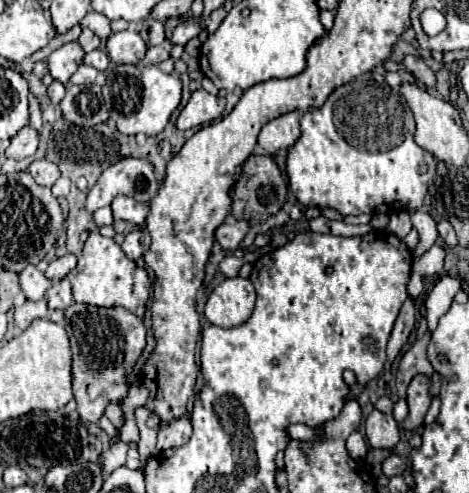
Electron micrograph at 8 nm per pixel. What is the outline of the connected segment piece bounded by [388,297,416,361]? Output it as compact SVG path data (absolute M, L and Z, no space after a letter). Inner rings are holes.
M408 297L400 309L400 315L392 329L392 337L388 341L388 359L390 361L396 359L402 345L408 341L408 335L414 329L414 323L416 323L416 307L414 307L414 299Z

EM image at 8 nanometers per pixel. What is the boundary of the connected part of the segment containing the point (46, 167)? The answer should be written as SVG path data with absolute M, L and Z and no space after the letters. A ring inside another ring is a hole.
M36 159L28 165L28 171L32 173L32 177L36 179L38 185L46 185L46 187L52 187L54 181L60 177L60 171L58 167L48 161L48 159Z

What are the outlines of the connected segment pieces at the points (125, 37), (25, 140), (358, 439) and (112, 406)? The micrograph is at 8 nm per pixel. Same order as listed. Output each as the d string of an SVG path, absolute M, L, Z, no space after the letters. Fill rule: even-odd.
M132 29L112 33L108 37L106 49L108 49L110 61L114 63L138 63L146 53L146 45L142 37Z
M22 127L10 141L8 149L6 149L6 157L8 159L24 159L36 153L38 147L38 133L32 127Z
M354 431L354 433L348 437L348 441L346 441L346 449L348 449L350 457L356 459L356 461L364 459L366 453L368 453L368 445L366 445L364 437L362 437L358 431Z
M108 403L106 405L106 417L114 423L114 427L120 427L124 423L124 417L122 417L122 409L118 403Z

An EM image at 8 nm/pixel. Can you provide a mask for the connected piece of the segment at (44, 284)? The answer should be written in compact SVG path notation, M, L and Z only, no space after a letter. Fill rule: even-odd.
M28 265L20 273L20 287L22 287L26 299L40 301L44 297L44 293L50 289L50 279L44 273L40 273L34 265Z

